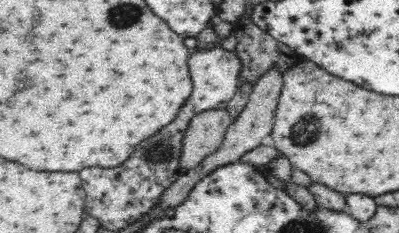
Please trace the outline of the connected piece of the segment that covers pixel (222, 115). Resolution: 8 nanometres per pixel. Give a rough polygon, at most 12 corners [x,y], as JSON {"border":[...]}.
{"border":[[227,108],[190,119],[182,172],[214,153],[232,122]]}

